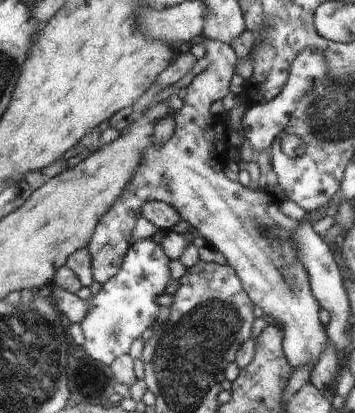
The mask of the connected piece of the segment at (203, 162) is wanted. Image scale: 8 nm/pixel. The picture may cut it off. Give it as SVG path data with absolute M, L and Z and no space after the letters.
M203 37L201 40L202 44L205 48L204 57L209 61L209 65L201 74L195 76L191 84L186 88L187 95L183 96L183 106L179 108L179 110L172 112L172 117L175 119L175 132L173 132L173 136L165 142L165 144L156 143L153 140L142 153L142 159L139 162L138 168L134 171L134 177L126 187L126 190L122 193L122 196L114 203L114 206L110 208L108 212L103 214L102 219L98 221L97 227L94 229L94 235L91 236L90 243L86 247L89 251L89 256L91 257L91 267L93 271L93 279L96 282L101 283L102 285L106 283L110 278L113 278L118 271L121 269L124 258L129 250L129 246L131 246L131 232L133 232L133 226L135 226L135 220L137 220L137 216L142 215L144 205L151 201L163 201L168 203L169 205L173 205L178 209L182 218L189 222L191 226L198 232L198 235L202 236L207 245L211 246L214 250L219 251L227 260L227 264L234 269L236 276L239 278L241 282L241 287L245 290L245 293L249 294L250 300L254 302L255 307L261 308L264 314L267 316L271 316L274 321L278 323L278 325L282 328L283 337L285 338L282 341L282 350L283 353L286 354L286 360L290 362L292 368L299 367L300 365L307 365L311 363L312 366L315 361L318 361L318 357L322 355L322 353L326 350L327 345L327 336L325 334L325 326L321 324L321 320L319 320L319 306L321 304L317 304L315 302L315 296L313 294L313 290L310 288L310 274L302 260L299 260L299 254L297 254L298 244L294 240L294 236L296 231L300 228L300 222L297 220L293 220L293 218L288 218L279 210L279 206L271 200L271 196L267 194L266 190L257 189L251 190L248 186L242 186L239 182L232 182L225 176L224 169L226 168L226 163L230 160L229 151L230 144L228 141L229 135L229 126L227 125L227 121L220 116L215 116L211 114L211 105L218 100L222 100L229 92L230 92L230 82L234 75L234 70L236 66L236 54L232 47L229 44L224 44L220 41L210 40Z

